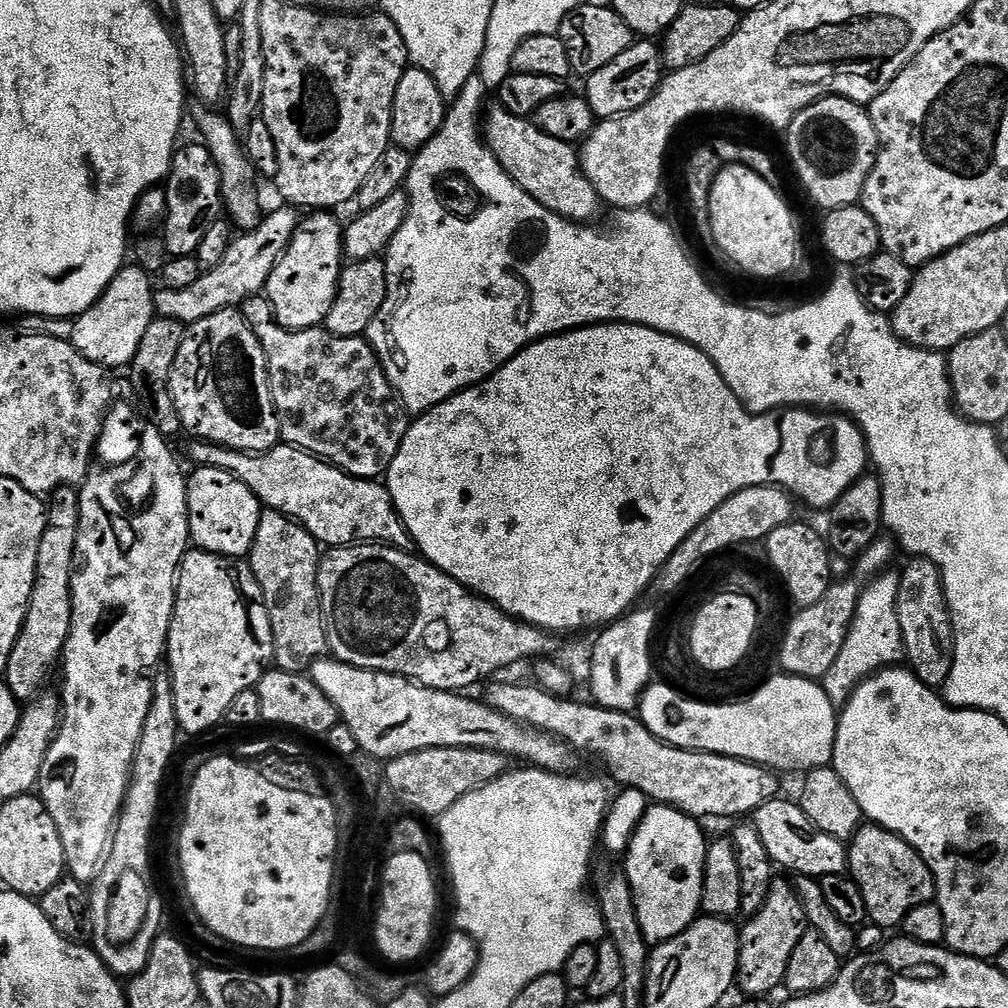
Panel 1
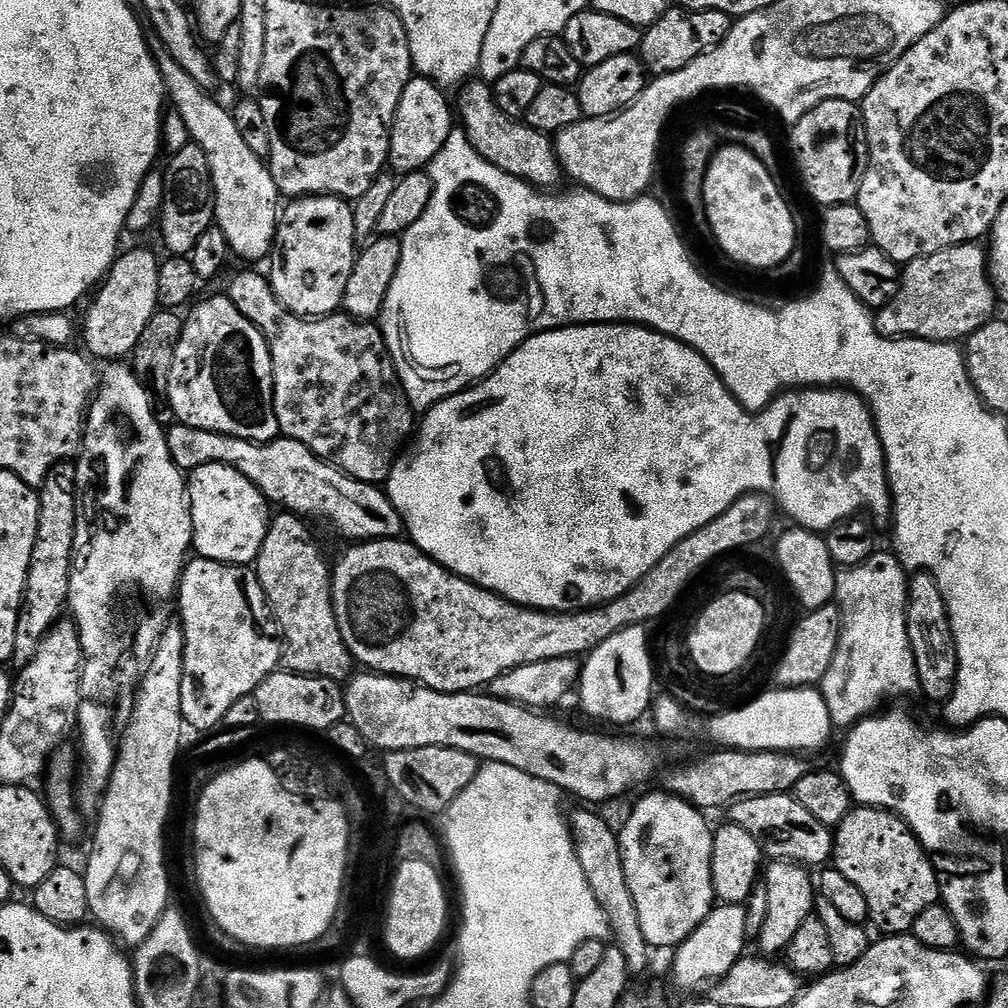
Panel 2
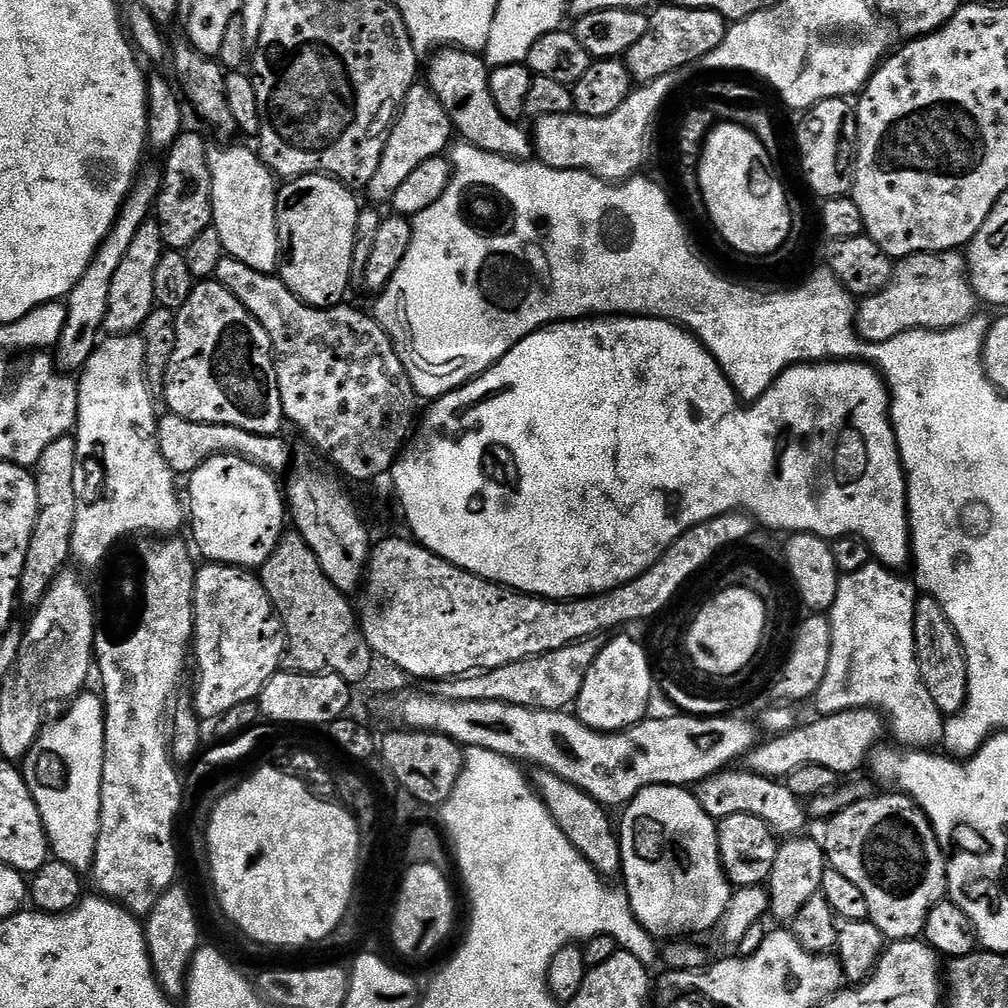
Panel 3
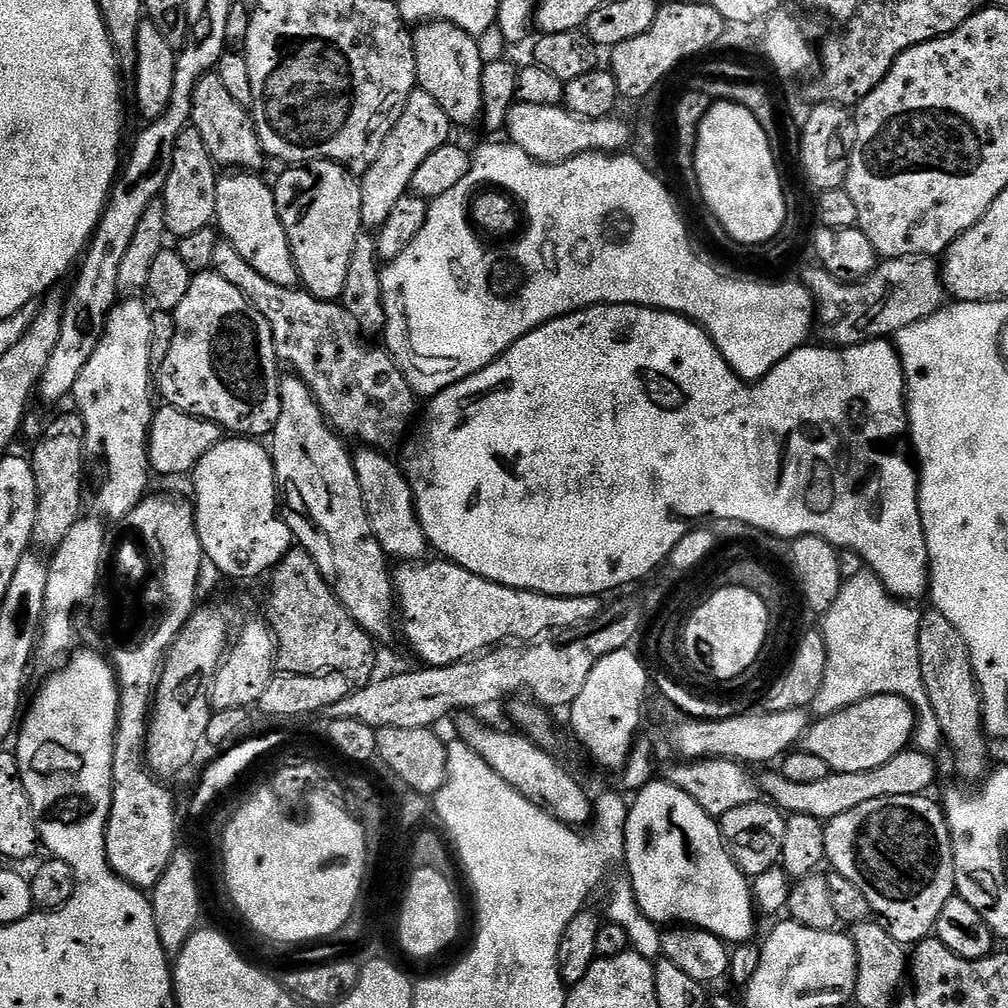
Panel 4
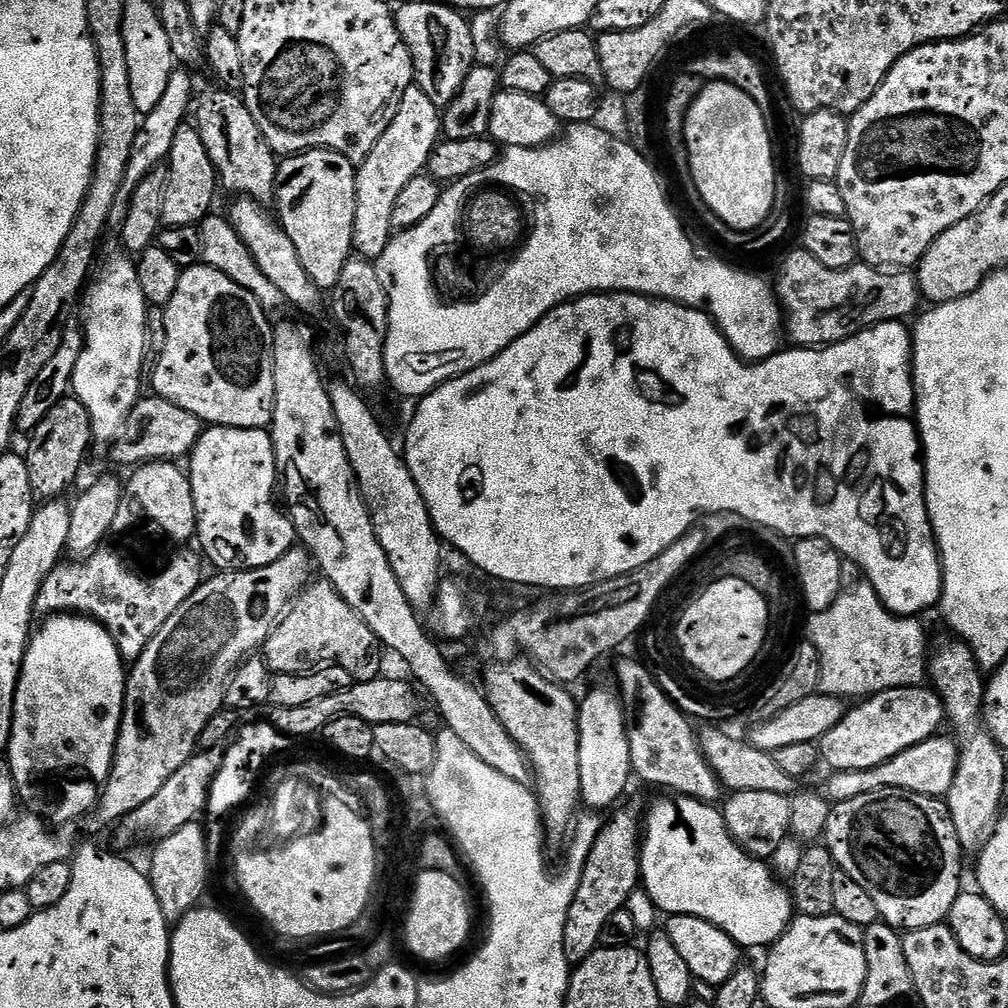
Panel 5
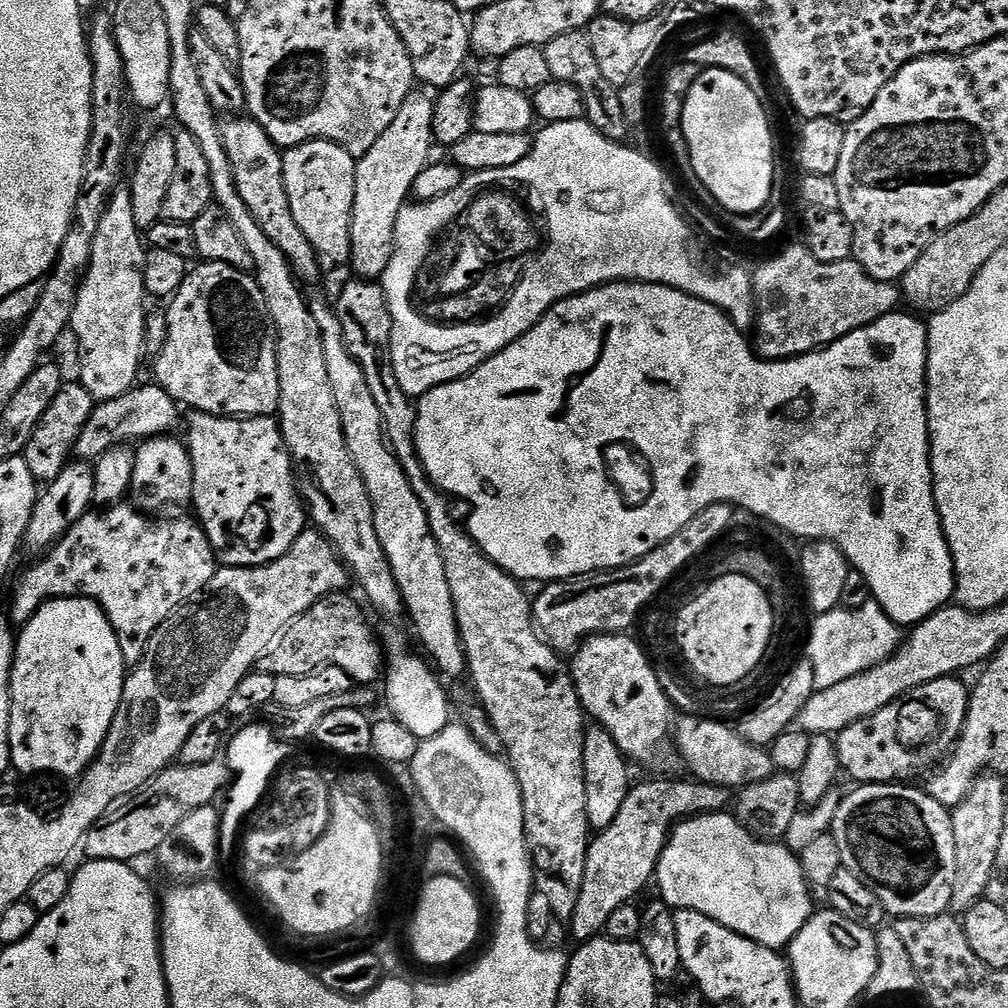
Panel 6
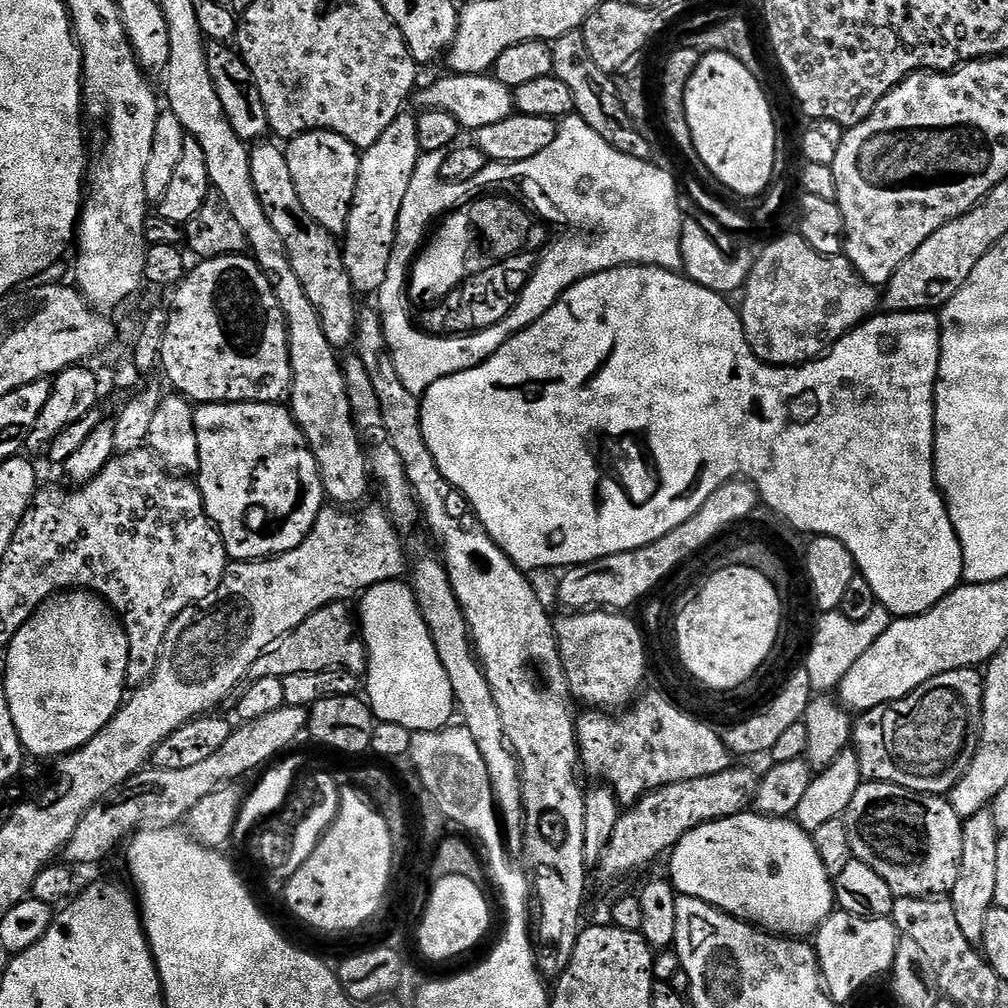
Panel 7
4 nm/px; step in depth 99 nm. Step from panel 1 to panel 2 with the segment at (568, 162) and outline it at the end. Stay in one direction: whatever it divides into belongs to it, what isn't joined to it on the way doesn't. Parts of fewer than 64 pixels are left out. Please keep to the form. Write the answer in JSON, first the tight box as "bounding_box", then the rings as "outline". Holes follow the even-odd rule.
{"bounding_box":[454,82,562,190],"outline":[[[468,82],[459,89],[460,97],[454,100],[454,108],[458,120],[462,123],[462,131],[468,136],[468,141],[498,170],[510,174],[514,178],[524,180],[527,184],[541,190],[555,189],[555,184],[562,180],[560,160],[556,157],[555,143],[545,133],[534,130],[525,124],[523,119],[502,114],[492,92],[492,84]]]}

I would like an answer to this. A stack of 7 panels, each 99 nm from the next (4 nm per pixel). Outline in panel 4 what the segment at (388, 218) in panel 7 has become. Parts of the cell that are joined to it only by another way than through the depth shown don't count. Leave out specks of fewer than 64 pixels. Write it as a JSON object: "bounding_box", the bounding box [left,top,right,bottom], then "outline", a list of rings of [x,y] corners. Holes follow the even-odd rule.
{"bounding_box":[359,90,454,230],"outline":[[[419,90],[410,94],[403,114],[384,139],[384,145],[378,158],[359,177],[362,194],[360,223],[365,229],[379,230],[384,225],[386,218],[390,218],[390,210],[394,210],[398,198],[409,195],[412,179],[418,171],[418,166],[422,166],[422,162],[426,162],[426,158],[430,158],[434,150],[449,143],[451,136],[448,135],[452,131],[454,131],[452,121],[442,110],[442,106],[438,106],[438,102],[430,98],[430,94]]]}

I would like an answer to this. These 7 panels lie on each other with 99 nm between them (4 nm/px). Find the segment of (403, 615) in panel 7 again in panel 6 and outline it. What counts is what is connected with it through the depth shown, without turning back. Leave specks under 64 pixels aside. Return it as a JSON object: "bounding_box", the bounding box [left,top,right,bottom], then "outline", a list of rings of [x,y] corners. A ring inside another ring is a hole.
{"bounding_box":[382,629,452,740],"outline":[[[390,629],[385,636],[383,633],[382,644],[388,655],[386,660],[388,685],[385,686],[384,692],[388,695],[388,708],[392,711],[389,713],[395,720],[402,722],[402,726],[406,726],[406,730],[410,730],[410,734],[414,734],[417,740],[434,738],[450,723],[451,716],[448,715],[452,712],[451,706],[448,705],[448,696],[440,685],[441,677],[423,655],[420,657],[408,652],[408,640],[398,629]]]}

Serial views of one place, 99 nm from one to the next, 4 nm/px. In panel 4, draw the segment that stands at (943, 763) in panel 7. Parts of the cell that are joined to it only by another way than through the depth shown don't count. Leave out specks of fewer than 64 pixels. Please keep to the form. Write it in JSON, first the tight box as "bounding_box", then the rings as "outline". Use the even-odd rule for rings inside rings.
{"bounding_box":[803,694,916,774],"outline":[[[882,694],[813,721],[804,733],[803,751],[822,758],[833,772],[858,774],[862,770],[874,770],[874,766],[882,766],[882,762],[890,762],[894,754],[905,751],[913,743],[916,710],[910,702],[906,702],[906,698]]]}

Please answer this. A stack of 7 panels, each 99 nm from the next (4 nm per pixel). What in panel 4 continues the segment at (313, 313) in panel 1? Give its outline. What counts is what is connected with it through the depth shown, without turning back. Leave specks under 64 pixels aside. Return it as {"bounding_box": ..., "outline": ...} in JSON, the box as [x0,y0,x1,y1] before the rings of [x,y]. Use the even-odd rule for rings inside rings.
{"bounding_box":[274,160,362,301],"outline":[[[313,160],[307,164],[297,164],[285,167],[285,172],[277,180],[274,180],[274,191],[276,193],[276,205],[278,206],[278,218],[282,218],[282,226],[286,230],[286,238],[290,242],[292,257],[296,263],[296,275],[303,291],[308,292],[319,300],[339,301],[344,295],[346,286],[346,270],[350,266],[350,254],[354,250],[354,242],[362,232],[360,215],[362,214],[362,194],[360,193],[359,179],[349,172],[343,164],[336,164],[333,160]]]}

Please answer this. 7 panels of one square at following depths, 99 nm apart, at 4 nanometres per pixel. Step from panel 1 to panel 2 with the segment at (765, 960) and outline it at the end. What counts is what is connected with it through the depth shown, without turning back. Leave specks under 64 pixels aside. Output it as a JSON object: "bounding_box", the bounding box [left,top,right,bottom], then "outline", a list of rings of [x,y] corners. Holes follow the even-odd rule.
{"bounding_box":[758,859,818,958],"outline":[[[773,859],[768,865],[762,872],[762,885],[767,895],[766,922],[762,922],[758,943],[765,957],[776,958],[794,942],[794,934],[798,934],[802,922],[813,915],[818,893],[813,873],[805,865],[780,859]]]}

